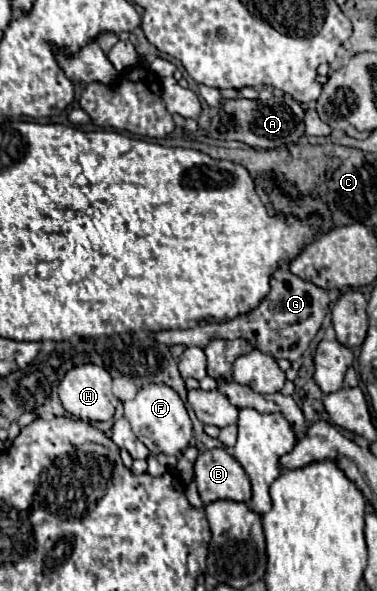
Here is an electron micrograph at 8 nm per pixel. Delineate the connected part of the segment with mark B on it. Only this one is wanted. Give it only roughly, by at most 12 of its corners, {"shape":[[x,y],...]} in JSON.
{"shape":[[225,449],[195,461],[195,483],[205,505],[251,499],[247,473]]}

